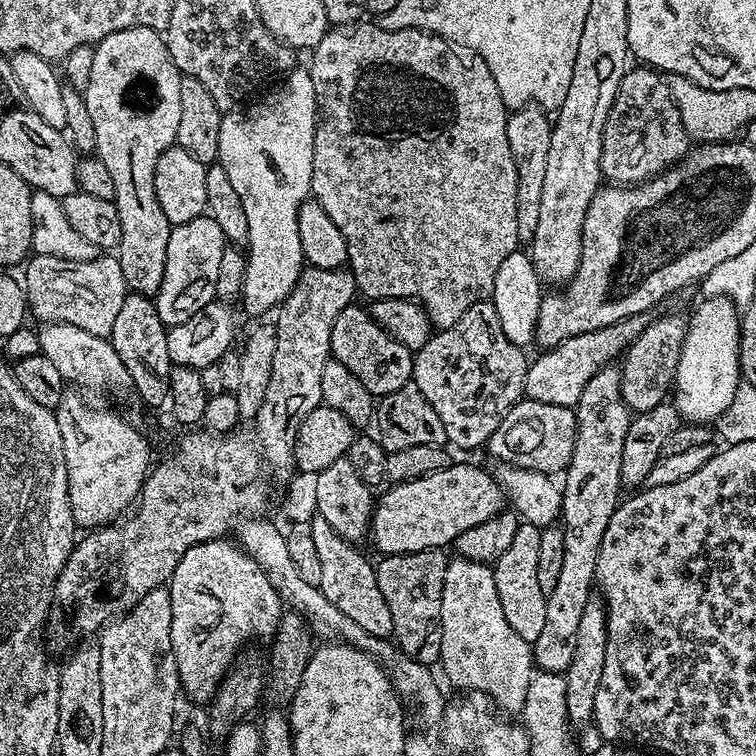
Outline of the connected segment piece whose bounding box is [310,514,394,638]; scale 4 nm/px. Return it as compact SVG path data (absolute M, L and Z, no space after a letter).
M318 514L310 520L312 529L310 534L314 537L314 550L318 554L318 563L322 566L322 582L318 585L322 594L346 614L353 622L358 622L366 634L388 638L394 630L394 618L390 618L390 606L386 606L386 598L382 598L382 590L378 590L378 578L373 561L368 561L359 551L359 547L353 546L342 539L338 530L326 522Z

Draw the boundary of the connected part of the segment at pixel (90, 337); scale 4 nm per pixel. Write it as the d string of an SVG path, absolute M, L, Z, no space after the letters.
M45 323L39 333L40 355L50 358L50 362L58 366L60 377L75 391L88 398L124 396L133 391L130 374L126 374L126 366L122 366L122 358L118 358L118 350L114 350L111 339L78 330L78 326L69 324Z

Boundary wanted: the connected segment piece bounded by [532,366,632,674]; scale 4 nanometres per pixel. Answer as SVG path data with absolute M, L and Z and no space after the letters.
M609 366L598 370L590 382L582 390L582 398L574 406L576 413L576 446L572 461L568 463L562 476L562 495L564 507L562 509L562 527L566 542L566 555L562 558L562 571L558 582L554 585L554 594L550 594L546 602L546 626L541 636L532 645L532 658L535 667L542 672L565 673L570 662L574 662L574 650L578 646L578 625L582 623L582 614L586 610L586 602L594 594L594 585L598 577L598 554L602 546L602 538L606 534L606 526L614 514L616 505L621 499L622 485L622 448L626 446L626 430L632 424L632 416L622 398L622 382L620 368Z

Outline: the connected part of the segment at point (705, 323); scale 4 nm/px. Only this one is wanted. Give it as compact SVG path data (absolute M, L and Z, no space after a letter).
M722 294L704 300L689 317L673 381L672 402L687 423L710 424L717 421L734 400L742 380L738 310L731 299Z

